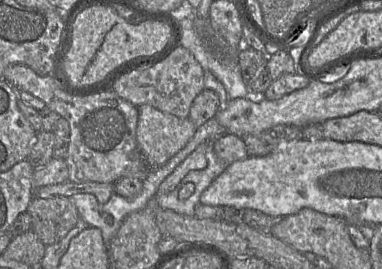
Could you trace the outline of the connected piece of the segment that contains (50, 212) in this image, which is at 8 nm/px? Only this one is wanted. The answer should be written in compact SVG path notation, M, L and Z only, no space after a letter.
M34 196L27 213L32 221L31 230L45 246L61 241L79 219L75 204L65 196Z

